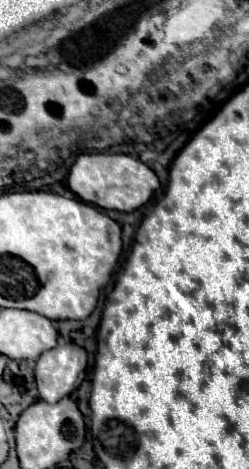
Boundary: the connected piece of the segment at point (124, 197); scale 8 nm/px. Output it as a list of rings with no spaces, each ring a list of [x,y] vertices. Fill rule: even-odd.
[[[80,154],[70,168],[68,186],[84,202],[106,210],[132,212],[152,198],[154,190],[160,188],[160,180],[142,160],[130,154]]]

